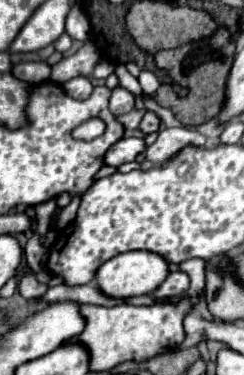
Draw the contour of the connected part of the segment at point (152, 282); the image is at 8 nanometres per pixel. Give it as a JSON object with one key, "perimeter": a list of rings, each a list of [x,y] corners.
{"perimeter":[[[128,251],[128,253],[120,253],[116,257],[112,257],[110,261],[106,261],[98,273],[96,273],[96,281],[102,293],[110,295],[110,297],[136,297],[136,295],[150,295],[154,293],[164,279],[168,277],[168,261],[152,251]]]}

